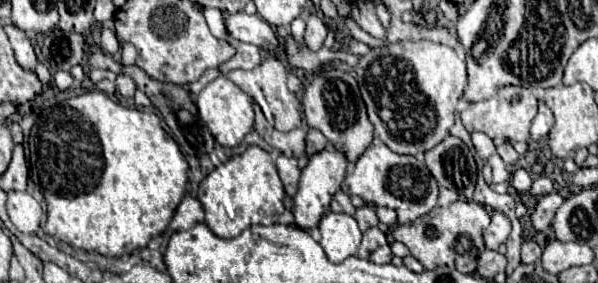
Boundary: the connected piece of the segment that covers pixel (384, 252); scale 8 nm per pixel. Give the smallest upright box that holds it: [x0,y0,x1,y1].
[370,244,392,264]

